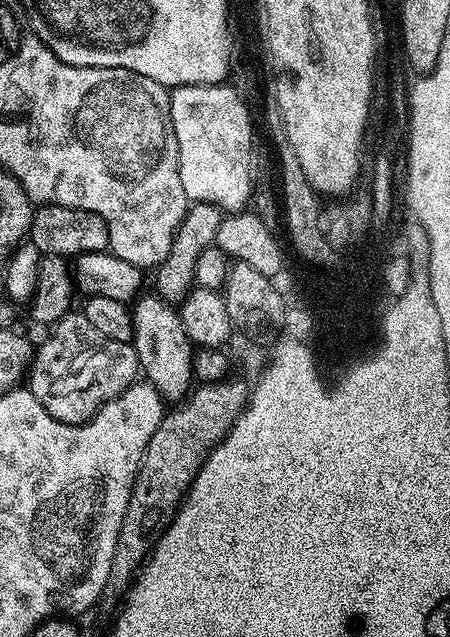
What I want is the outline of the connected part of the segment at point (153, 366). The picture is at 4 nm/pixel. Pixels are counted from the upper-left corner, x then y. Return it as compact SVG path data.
M155 294L137 296L130 311L132 314L130 343L136 351L141 373L146 377L147 383L154 385L160 391L165 401L183 400L194 384L192 375L194 345L186 330L182 330L179 311Z

